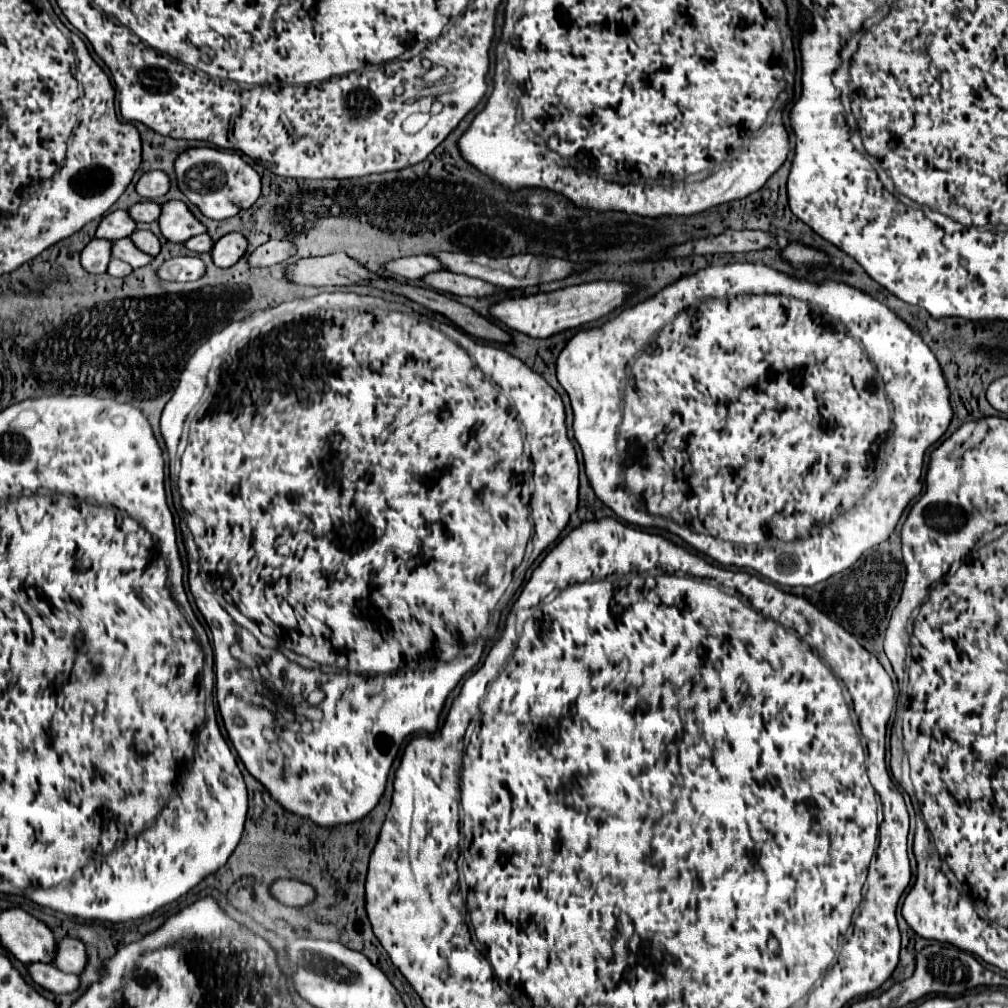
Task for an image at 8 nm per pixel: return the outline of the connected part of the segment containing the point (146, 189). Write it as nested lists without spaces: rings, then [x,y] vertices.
[[[153,170],[153,172],[145,172],[137,186],[135,186],[137,194],[147,198],[147,200],[153,200],[153,198],[159,198],[163,196],[167,190],[169,190],[169,176],[165,172],[159,172],[159,170]]]

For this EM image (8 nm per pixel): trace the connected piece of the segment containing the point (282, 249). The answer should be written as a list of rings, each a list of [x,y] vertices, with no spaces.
[[[269,240],[251,252],[247,262],[249,266],[273,266],[287,260],[293,254],[295,254],[295,248],[291,246],[291,242]]]

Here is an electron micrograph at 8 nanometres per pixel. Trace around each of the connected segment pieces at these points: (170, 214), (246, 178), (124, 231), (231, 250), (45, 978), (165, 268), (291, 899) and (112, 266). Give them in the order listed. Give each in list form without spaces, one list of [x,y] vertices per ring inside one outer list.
[[[169,200],[161,204],[161,216],[157,222],[159,222],[161,234],[169,242],[185,242],[191,236],[205,232],[205,226],[179,200]]]
[[[189,148],[181,152],[175,160],[175,176],[179,190],[195,204],[201,214],[211,220],[225,220],[235,216],[239,210],[253,206],[253,202],[261,194],[261,178],[259,174],[237,154],[231,150],[219,148]]]
[[[115,210],[103,216],[95,236],[105,238],[105,240],[117,240],[117,238],[131,236],[133,230],[135,230],[135,222],[129,218],[129,214],[125,210]]]
[[[237,232],[225,234],[215,242],[211,250],[211,258],[219,268],[229,268],[245,254],[245,248],[247,248],[247,240],[241,234]]]
[[[35,962],[29,966],[29,974],[35,984],[43,986],[45,990],[49,990],[53,994],[71,994],[79,988],[79,976],[65,974],[65,972],[57,970],[53,964]]]
[[[175,256],[165,260],[159,270],[157,278],[165,282],[193,282],[201,278],[205,272],[205,264],[197,256]]]
[[[287,878],[275,880],[269,886],[269,892],[275,900],[279,900],[285,906],[303,906],[303,904],[309,904],[315,896],[309,884],[303,884],[299,880],[287,880]]]
[[[111,260],[107,272],[109,272],[111,276],[115,276],[115,278],[123,278],[123,276],[129,276],[129,272],[133,272],[133,268],[131,268],[129,264],[121,262],[121,260]]]

